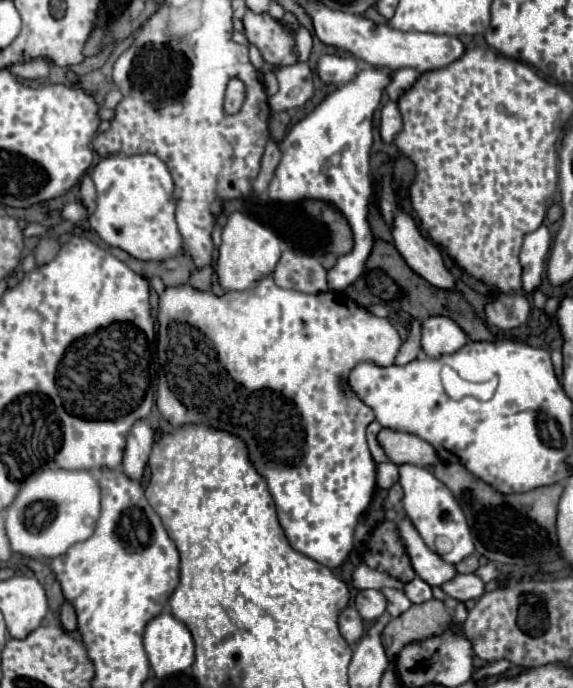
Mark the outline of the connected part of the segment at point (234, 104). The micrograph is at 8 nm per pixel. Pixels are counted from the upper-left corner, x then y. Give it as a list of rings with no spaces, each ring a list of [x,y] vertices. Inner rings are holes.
[[[237,79],[229,81],[227,93],[225,93],[225,111],[227,113],[237,113],[241,109],[243,97],[245,97],[245,85]]]

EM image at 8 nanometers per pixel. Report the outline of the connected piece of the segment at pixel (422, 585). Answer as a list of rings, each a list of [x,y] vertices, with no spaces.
[[[415,577],[415,579],[413,579],[413,581],[409,581],[409,583],[405,583],[405,595],[407,595],[407,597],[409,597],[409,601],[411,601],[411,603],[415,603],[415,605],[419,605],[419,603],[425,603],[425,601],[433,599],[431,587],[429,587],[423,579],[419,579],[419,577]]]

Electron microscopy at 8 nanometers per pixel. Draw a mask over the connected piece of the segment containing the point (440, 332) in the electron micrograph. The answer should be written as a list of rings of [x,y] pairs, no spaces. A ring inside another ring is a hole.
[[[429,317],[421,329],[421,349],[427,357],[451,355],[467,343],[463,329],[449,317]]]

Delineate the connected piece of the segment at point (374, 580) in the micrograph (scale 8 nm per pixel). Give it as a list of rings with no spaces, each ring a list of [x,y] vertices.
[[[359,565],[353,571],[353,585],[357,589],[383,589],[383,587],[403,589],[403,583],[399,579],[393,579],[387,573],[379,573],[375,569],[369,569],[367,565]]]

